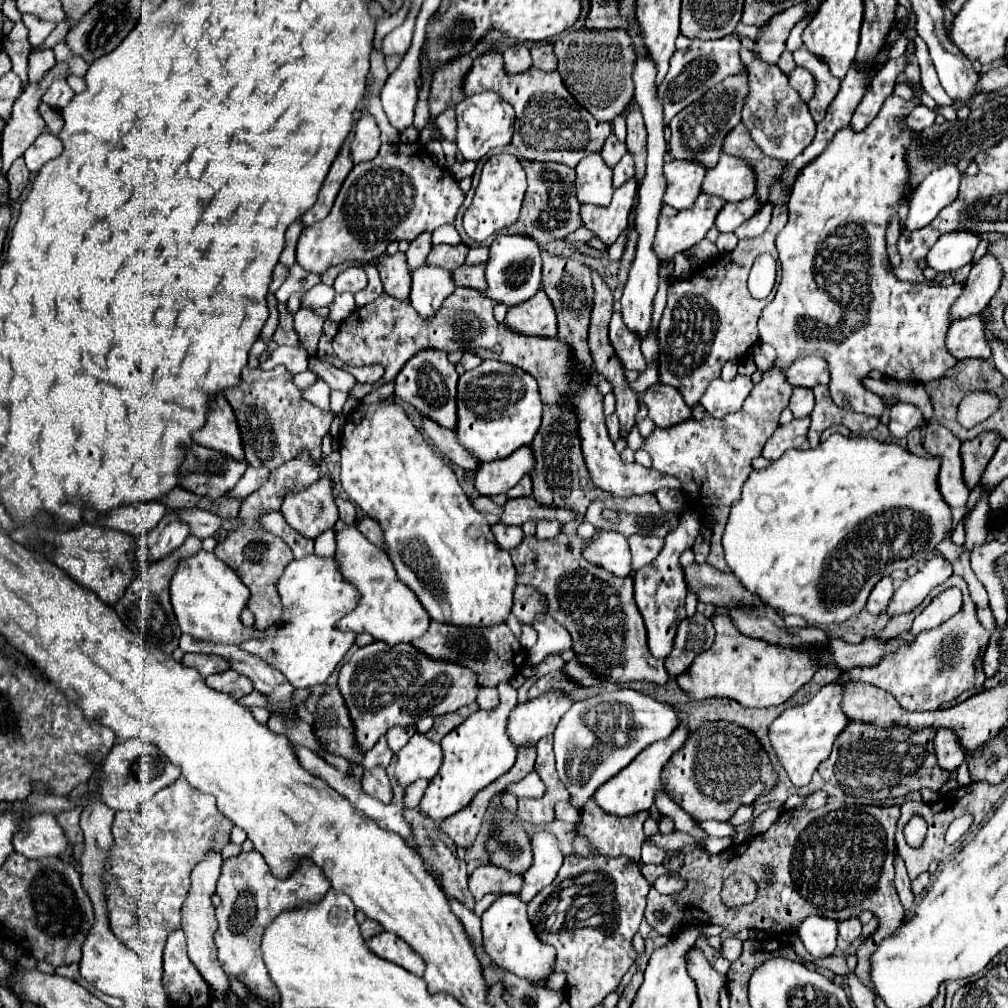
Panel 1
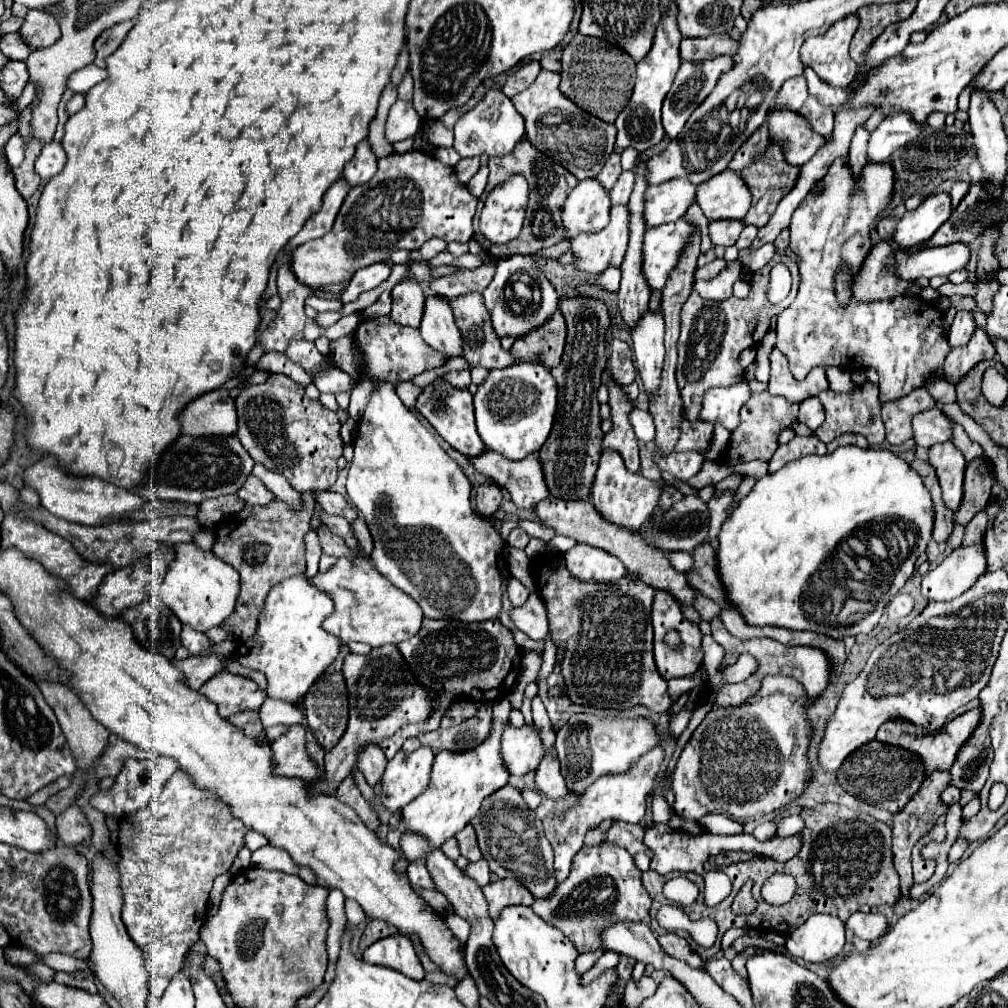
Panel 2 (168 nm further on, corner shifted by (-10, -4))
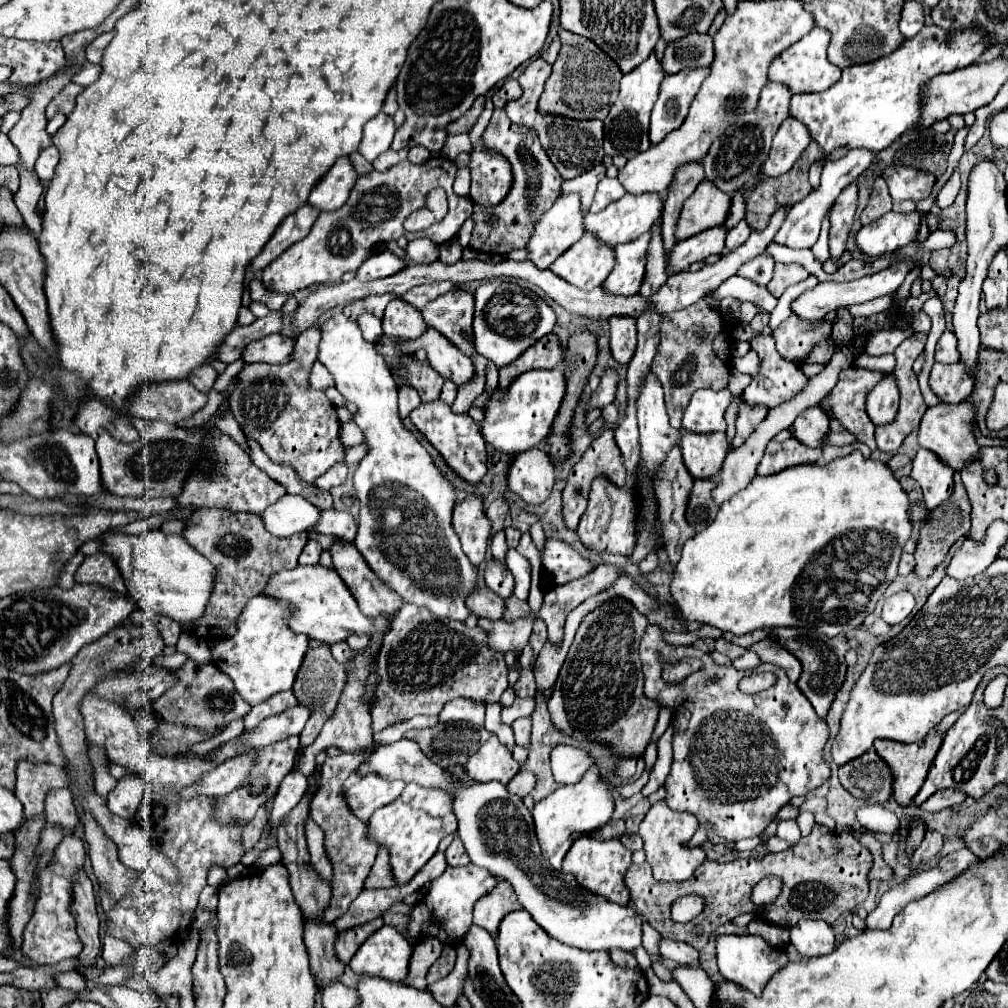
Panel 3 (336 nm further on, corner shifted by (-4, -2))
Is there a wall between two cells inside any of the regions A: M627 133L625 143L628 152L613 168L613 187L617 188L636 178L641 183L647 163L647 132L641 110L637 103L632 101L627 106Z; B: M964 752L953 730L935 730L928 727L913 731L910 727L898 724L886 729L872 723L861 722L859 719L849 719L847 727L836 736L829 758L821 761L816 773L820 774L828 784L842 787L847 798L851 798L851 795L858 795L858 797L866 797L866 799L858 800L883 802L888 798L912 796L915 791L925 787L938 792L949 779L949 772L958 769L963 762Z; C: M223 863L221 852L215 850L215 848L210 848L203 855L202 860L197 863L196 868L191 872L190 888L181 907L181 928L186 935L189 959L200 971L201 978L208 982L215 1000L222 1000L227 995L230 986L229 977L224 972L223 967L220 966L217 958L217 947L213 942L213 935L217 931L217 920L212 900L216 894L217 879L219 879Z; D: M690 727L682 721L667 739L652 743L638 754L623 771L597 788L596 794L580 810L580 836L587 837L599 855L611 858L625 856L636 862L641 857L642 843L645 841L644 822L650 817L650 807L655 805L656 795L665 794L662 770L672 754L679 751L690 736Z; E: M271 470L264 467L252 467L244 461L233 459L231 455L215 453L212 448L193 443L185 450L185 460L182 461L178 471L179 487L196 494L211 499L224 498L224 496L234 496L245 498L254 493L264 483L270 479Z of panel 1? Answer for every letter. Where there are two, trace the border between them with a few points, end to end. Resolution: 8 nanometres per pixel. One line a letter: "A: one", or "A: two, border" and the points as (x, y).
A: two, border (628, 152), (632, 154), (635, 165), (635, 177)
B: two, border (937, 730), (933, 739), (936, 762), (948, 772)
C: one
D: two, border (593, 798), (603, 810), (611, 814), (622, 816), (642, 809), (647, 810)
E: two, border (248, 465), (243, 475), (228, 492), (230, 494)

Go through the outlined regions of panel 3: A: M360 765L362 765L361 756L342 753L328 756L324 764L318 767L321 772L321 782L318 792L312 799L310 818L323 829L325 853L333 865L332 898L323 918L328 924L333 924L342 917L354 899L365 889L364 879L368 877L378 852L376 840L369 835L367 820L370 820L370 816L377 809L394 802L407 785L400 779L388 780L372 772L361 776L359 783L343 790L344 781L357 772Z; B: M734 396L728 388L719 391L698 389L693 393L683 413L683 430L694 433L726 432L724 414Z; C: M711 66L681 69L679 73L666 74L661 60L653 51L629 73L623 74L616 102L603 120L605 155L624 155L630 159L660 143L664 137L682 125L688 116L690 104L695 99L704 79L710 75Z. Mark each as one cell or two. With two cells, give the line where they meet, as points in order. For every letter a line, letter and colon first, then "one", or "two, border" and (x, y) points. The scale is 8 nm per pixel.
A: two, border (343, 790), (344, 798), (349, 808), (359, 818), (366, 821)
B: one
C: two, border (666, 74), (660, 83), (658, 94), (650, 112), (648, 135), (653, 143)

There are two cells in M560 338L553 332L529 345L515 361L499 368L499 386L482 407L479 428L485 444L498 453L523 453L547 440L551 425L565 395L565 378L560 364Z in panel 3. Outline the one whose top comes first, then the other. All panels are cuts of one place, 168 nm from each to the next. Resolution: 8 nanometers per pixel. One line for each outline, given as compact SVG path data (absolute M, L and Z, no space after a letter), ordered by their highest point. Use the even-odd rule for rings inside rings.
M553 332L529 345L515 361L499 368L499 387L509 386L513 378L533 369L555 369L561 364L563 348L560 338Z
M560 366L555 369L528 370L513 378L509 386L496 387L482 407L479 428L485 444L498 453L523 453L547 440L551 425L565 395L565 378Z

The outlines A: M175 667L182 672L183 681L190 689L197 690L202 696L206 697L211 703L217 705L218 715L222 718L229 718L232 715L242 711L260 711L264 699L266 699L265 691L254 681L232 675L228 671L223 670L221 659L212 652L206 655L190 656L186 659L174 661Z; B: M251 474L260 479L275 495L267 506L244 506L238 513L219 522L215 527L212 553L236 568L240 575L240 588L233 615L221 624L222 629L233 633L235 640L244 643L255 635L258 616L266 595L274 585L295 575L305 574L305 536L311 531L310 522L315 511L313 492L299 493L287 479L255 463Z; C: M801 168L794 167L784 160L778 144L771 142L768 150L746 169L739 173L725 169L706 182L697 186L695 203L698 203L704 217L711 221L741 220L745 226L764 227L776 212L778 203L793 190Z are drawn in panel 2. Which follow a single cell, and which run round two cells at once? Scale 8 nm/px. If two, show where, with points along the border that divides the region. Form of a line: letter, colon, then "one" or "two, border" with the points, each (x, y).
A: two, border (222, 670), (208, 678), (196, 689)
B: two, border (301, 494), (302, 506), (300, 508), (290, 507), (279, 498), (275, 498)
C: two, border (740, 174), (751, 197), (749, 209), (740, 219)

